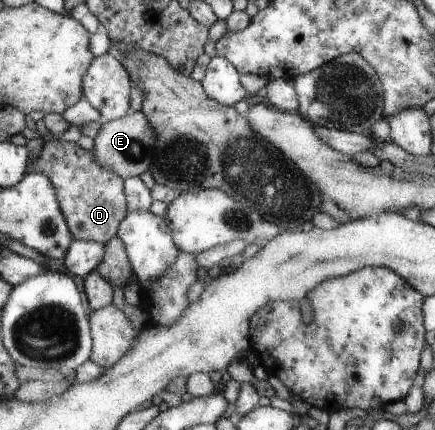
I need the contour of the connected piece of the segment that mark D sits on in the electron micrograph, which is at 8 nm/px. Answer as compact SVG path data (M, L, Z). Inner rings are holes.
M57 137L53 142L36 143L40 150L34 162L34 171L46 173L57 191L61 211L65 215L74 238L91 240L105 245L111 238L117 236L122 220L128 211L125 196L124 178L108 169L103 169L98 163L96 154L82 149L78 144Z

